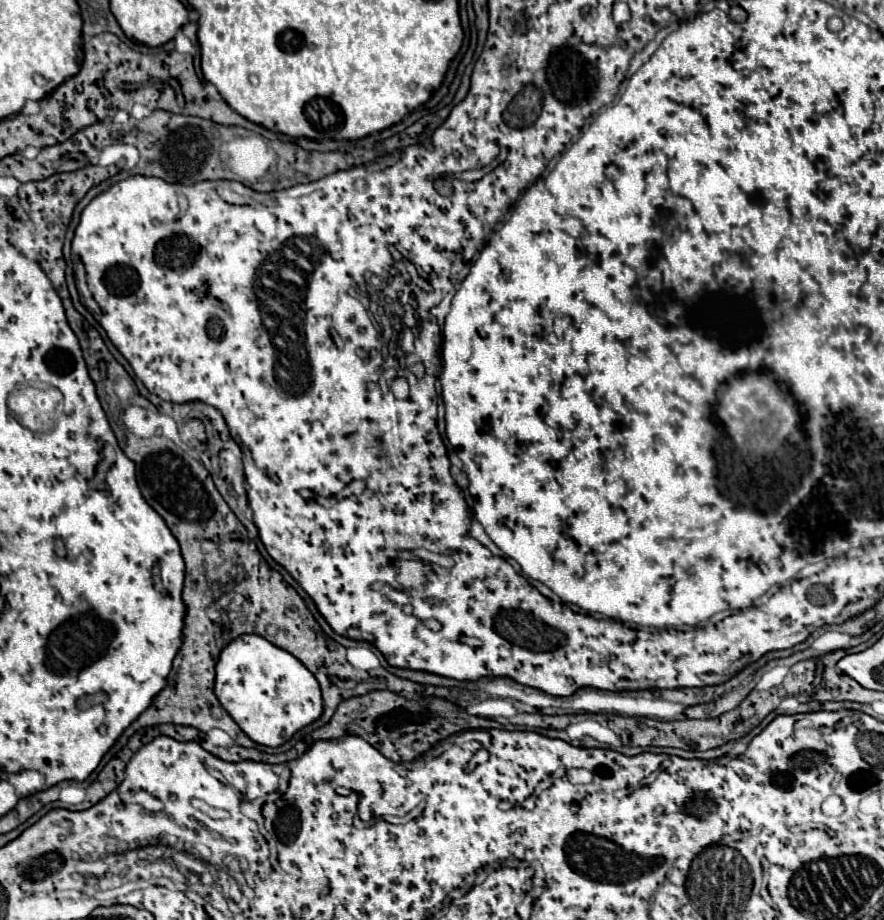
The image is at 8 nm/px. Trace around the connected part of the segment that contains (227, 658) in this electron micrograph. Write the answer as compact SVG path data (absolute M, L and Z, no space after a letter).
M241 635L219 655L215 665L215 695L245 735L267 747L279 747L299 729L323 713L319 683L313 673L291 653L275 647L261 635Z

